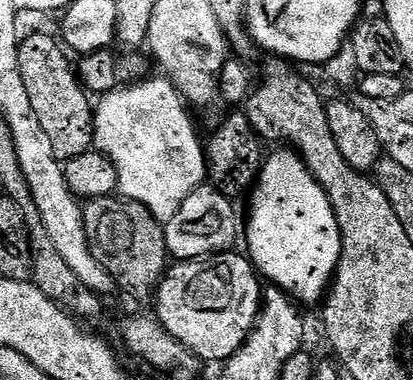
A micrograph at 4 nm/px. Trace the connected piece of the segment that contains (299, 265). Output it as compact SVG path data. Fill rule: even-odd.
M278 148L274 155L267 157L260 167L260 173L256 179L256 185L253 187L252 195L254 194L254 207L250 210L250 223L245 223L244 226L244 242L250 245L248 249L248 257L254 263L254 269L258 271L259 275L267 283L275 284L279 289L285 290L288 294L292 295L299 303L305 302L318 302L323 301L324 295L329 291L338 269L338 262L342 259L342 232L341 226L338 223L338 216L330 203L330 197L326 195L326 190L322 187L321 183L314 177L314 173L306 166L305 161L301 154L295 152L290 148Z

